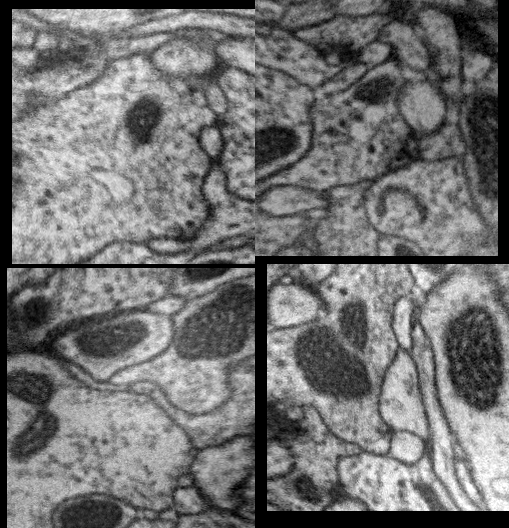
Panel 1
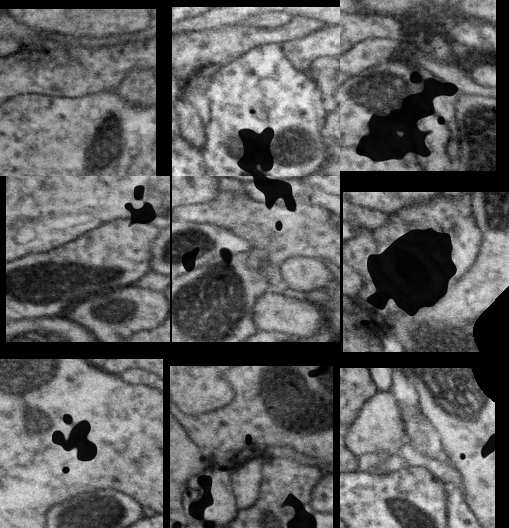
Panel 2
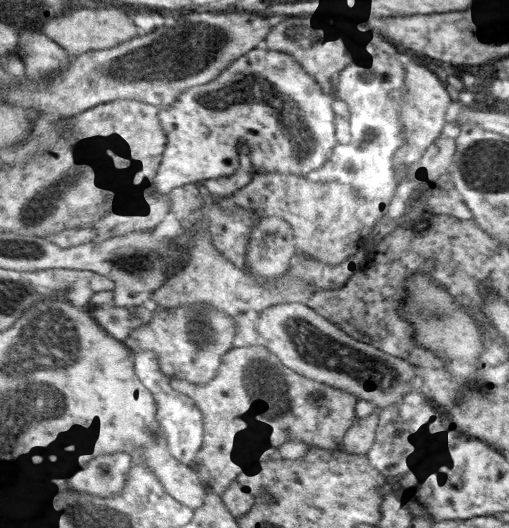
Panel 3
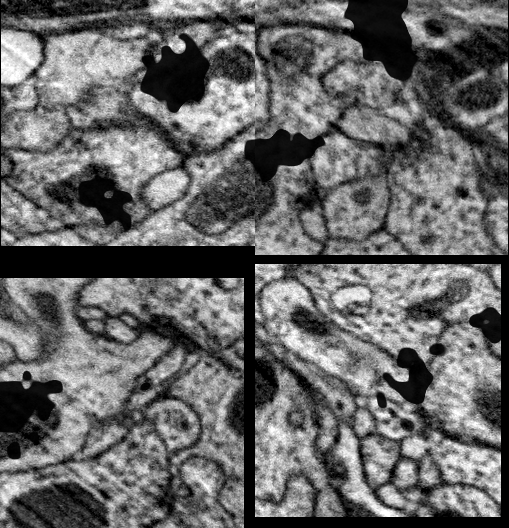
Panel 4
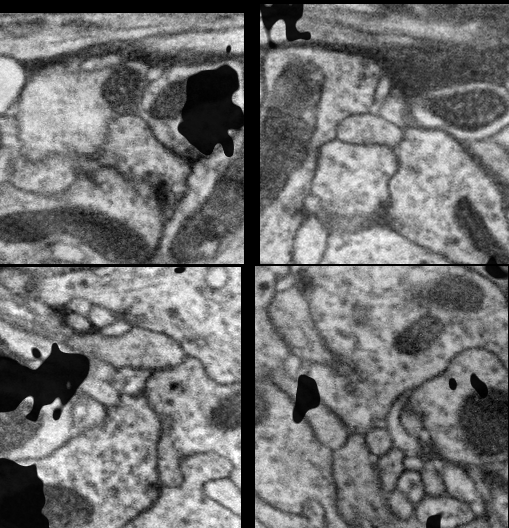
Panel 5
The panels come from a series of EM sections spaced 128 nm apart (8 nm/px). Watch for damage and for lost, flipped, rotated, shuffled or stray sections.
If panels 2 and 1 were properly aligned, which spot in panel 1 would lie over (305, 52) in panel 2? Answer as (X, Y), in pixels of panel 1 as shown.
(300, 50)

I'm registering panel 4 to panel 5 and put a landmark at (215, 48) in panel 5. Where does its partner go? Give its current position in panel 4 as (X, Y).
(225, 24)

